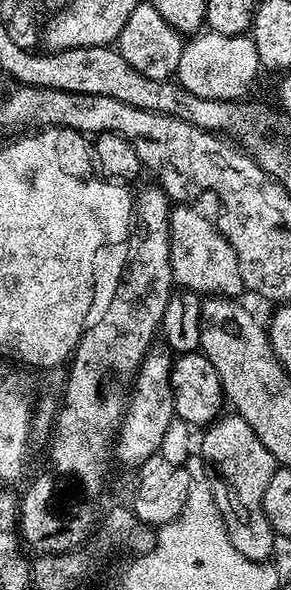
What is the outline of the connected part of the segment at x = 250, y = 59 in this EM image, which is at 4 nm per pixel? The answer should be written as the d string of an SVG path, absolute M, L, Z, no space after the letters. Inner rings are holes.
M204 30L185 43L175 79L198 98L239 101L247 97L244 95L251 90L259 72L262 72L262 65L251 35L231 36Z

